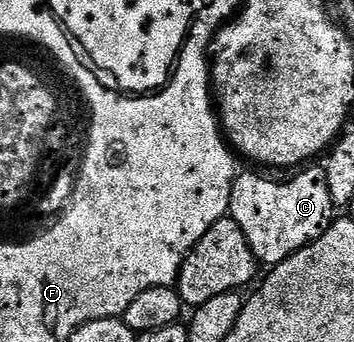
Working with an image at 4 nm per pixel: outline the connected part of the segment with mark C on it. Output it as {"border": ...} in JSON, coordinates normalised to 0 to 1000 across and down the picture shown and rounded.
{"border":[[[918,494],[862,497],[811,532],[771,532],[729,509],[675,506],[664,518],[644,626],[667,643],[667,655],[678,655],[678,678],[689,678],[701,725],[712,725],[743,781],[788,778],[814,760],[814,749],[915,690],[932,652],[946,646],[949,605],[927,561]]]}

